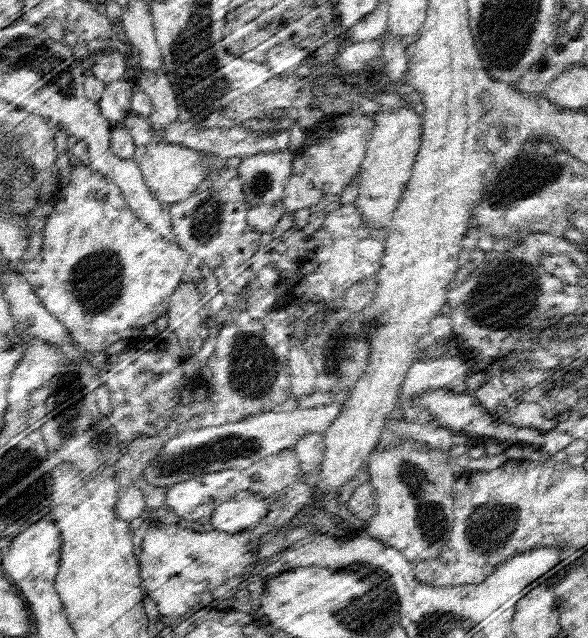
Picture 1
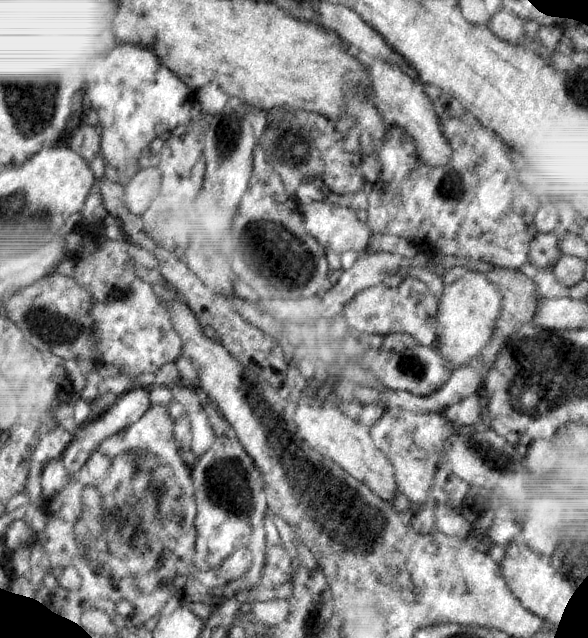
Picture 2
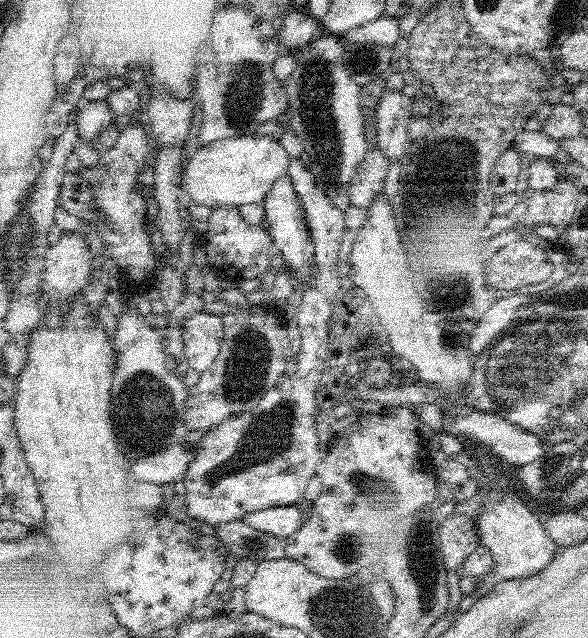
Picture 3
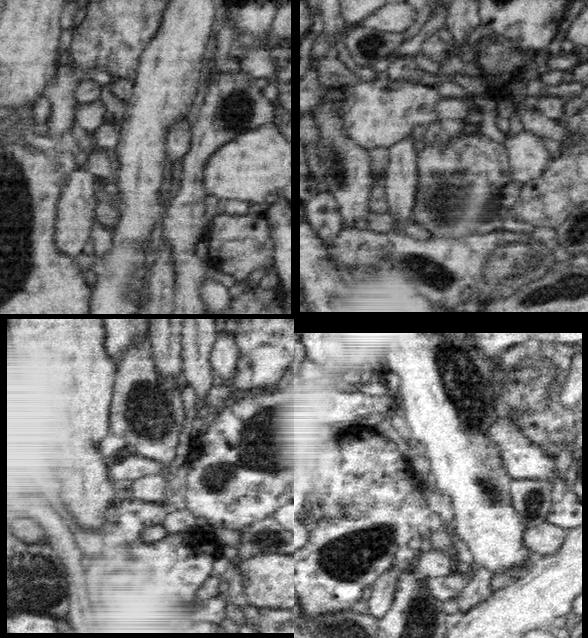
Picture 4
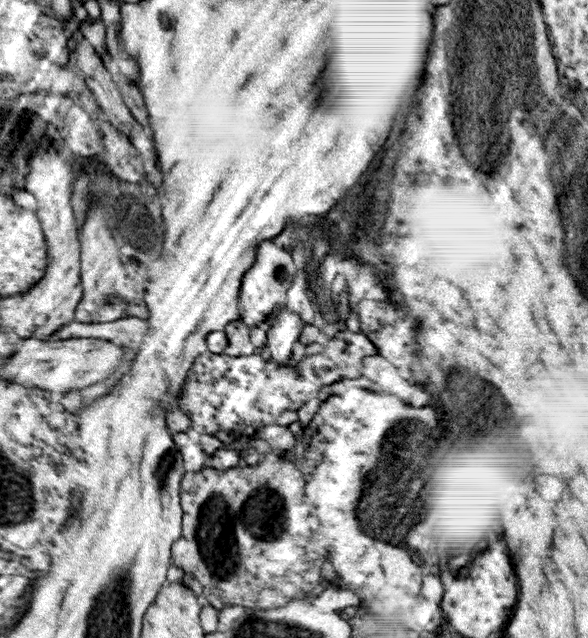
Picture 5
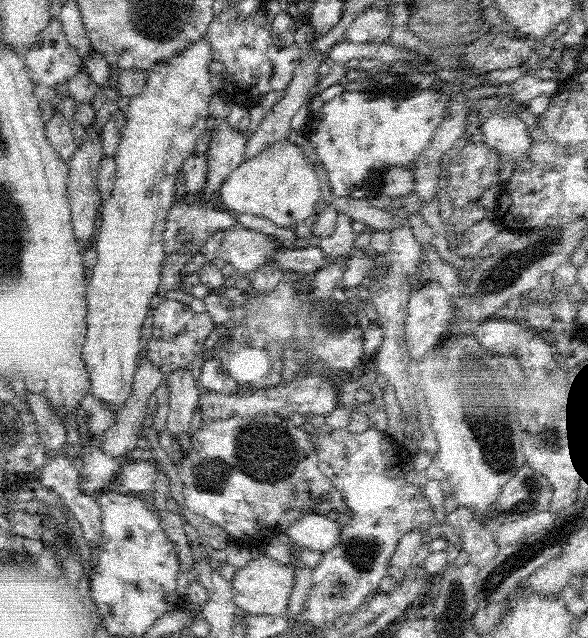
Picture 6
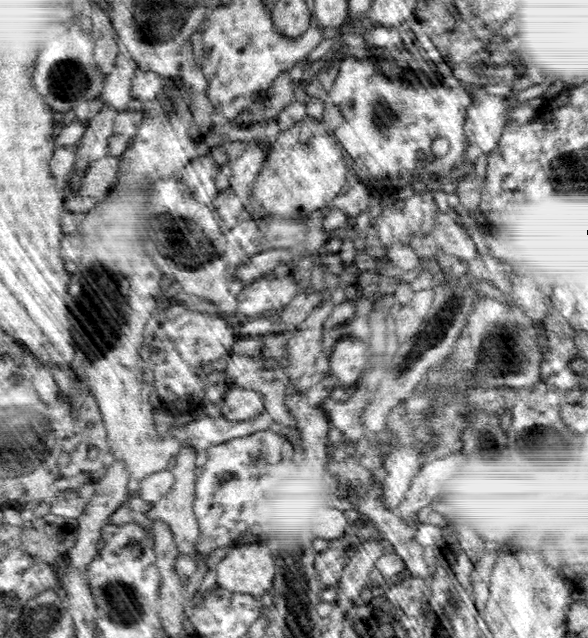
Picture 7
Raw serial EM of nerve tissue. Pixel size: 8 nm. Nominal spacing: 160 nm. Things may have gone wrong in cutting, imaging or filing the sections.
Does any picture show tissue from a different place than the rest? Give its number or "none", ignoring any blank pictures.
5

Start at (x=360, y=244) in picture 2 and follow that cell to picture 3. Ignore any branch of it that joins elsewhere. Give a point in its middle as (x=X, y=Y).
(x=205, y=333)

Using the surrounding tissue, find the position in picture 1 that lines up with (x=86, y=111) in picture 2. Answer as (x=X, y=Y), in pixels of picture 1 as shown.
(x=200, y=609)

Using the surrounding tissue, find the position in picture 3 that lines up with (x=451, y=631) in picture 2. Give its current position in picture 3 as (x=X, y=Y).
(x=490, y=30)

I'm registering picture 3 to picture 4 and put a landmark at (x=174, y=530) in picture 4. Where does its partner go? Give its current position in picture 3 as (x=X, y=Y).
(x=168, y=535)

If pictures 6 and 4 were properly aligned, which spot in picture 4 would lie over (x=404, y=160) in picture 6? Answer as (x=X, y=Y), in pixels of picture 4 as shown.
(x=420, y=153)

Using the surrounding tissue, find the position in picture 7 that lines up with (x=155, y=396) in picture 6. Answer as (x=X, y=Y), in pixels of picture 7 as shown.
(x=169, y=413)

